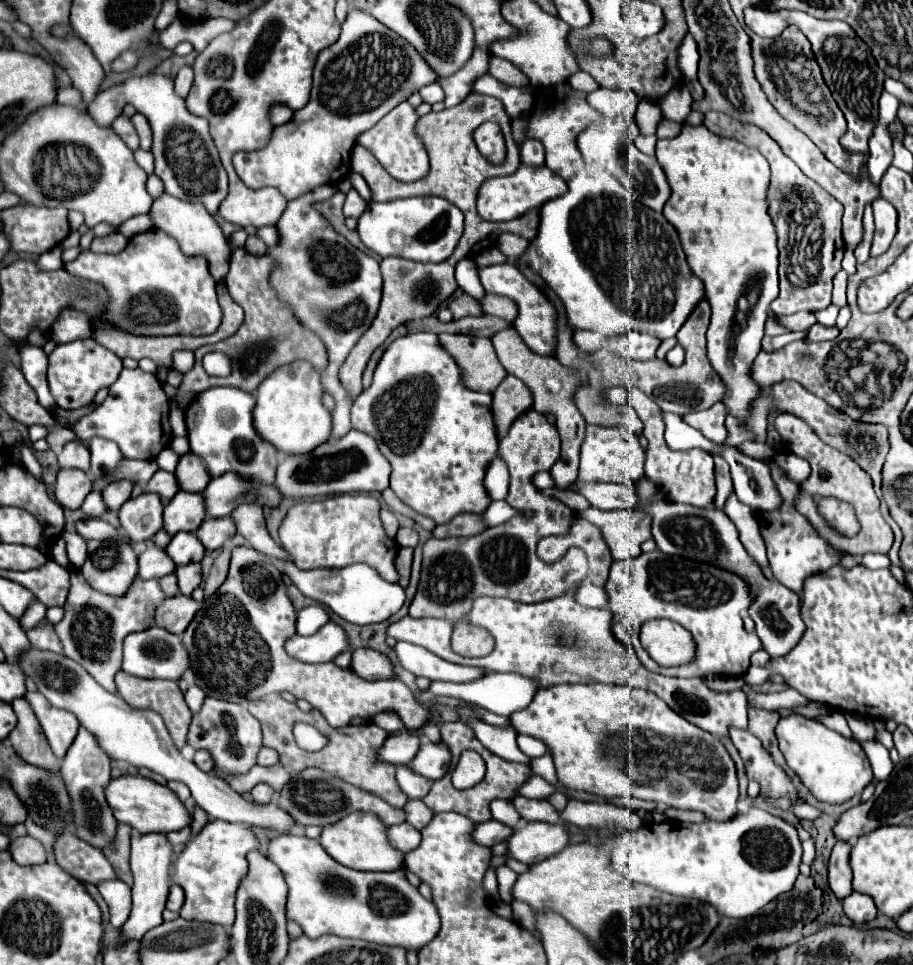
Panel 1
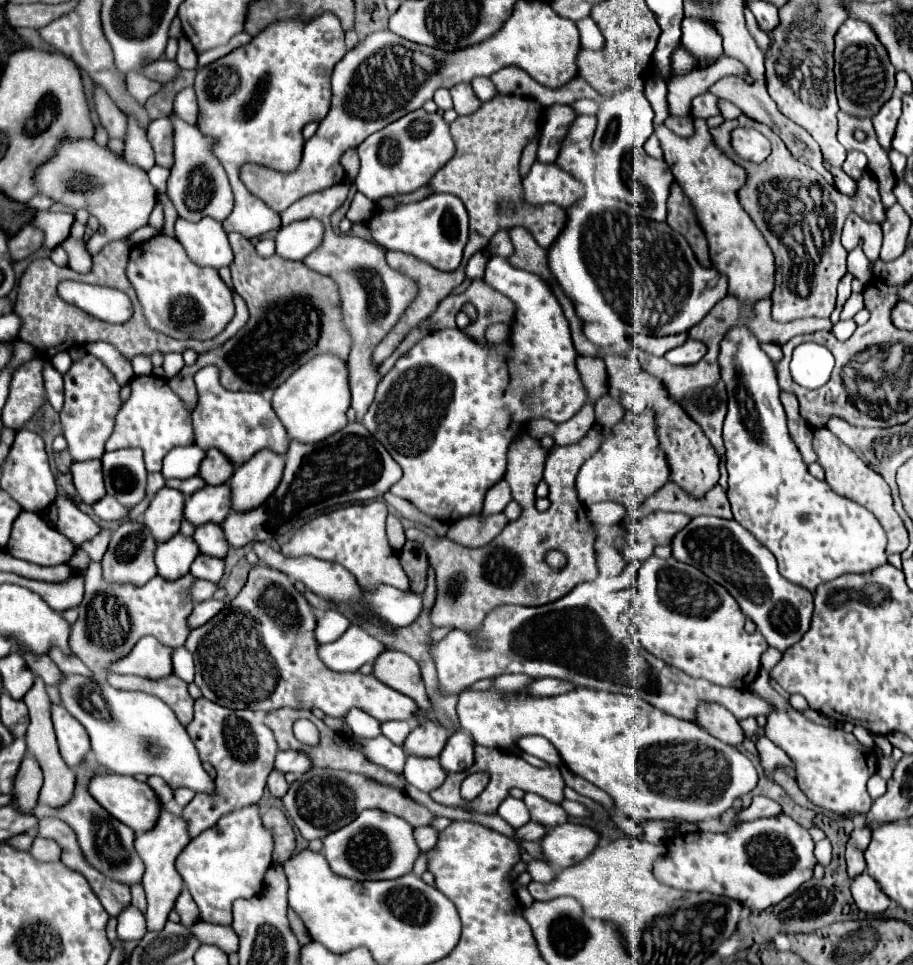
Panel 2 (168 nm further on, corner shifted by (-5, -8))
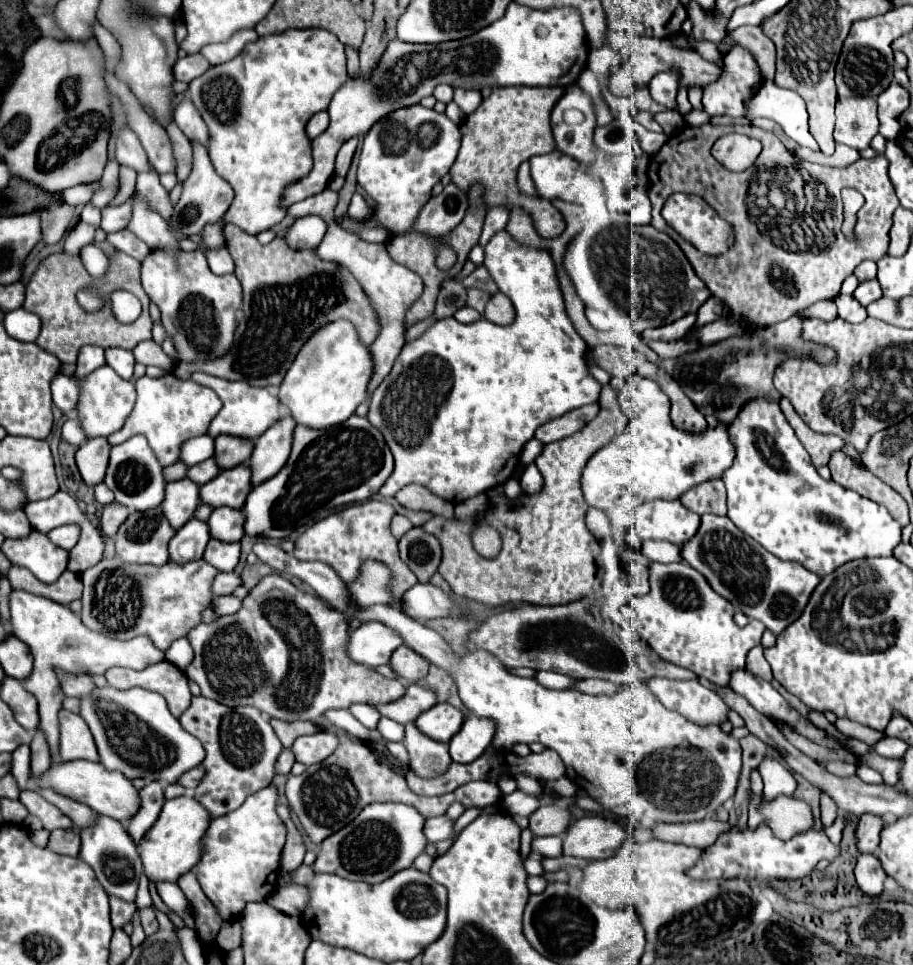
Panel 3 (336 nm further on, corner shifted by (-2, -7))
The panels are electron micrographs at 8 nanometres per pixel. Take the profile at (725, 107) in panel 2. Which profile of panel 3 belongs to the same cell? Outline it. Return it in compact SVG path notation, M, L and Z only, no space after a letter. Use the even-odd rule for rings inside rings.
M775 48L775 67L761 67L761 63L759 63L761 73L763 74L763 78L765 83L763 83L763 87L761 87L761 91L759 91L759 95L755 95L755 99L753 99L753 103L749 103L749 119L755 119L755 117L767 117L767 119L773 119L773 121L777 121L781 127L783 127L783 131L791 137L791 139L795 139L799 145L805 145L805 147L811 147L811 149L815 149L815 151L819 151L819 147L817 147L817 141L813 139L813 135L809 133L809 127L807 127L807 111L805 111L805 101L801 99L801 95L797 95L795 91L791 91L791 89L783 89L783 87L777 87L775 85L774 77L776 73L776 48Z

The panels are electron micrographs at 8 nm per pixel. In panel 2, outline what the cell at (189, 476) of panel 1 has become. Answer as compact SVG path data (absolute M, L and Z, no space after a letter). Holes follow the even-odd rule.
M208 450L198 468L198 476L210 486L226 484L230 480L232 472L234 472L232 464L228 464L224 454L218 450Z

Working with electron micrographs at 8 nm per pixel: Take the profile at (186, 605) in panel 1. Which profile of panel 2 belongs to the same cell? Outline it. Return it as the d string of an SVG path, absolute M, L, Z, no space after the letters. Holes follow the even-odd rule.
M206 600L206 602L200 602L194 606L192 614L188 616L188 626L190 628L198 628L202 624L206 624L216 612L220 612L220 608L224 606L226 602L220 602L220 600Z

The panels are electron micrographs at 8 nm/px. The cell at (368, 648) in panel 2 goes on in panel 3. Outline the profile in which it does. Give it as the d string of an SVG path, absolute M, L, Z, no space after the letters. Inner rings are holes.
M367 621L359 629L351 631L349 657L357 663L379 667L379 665L387 665L391 653L401 645L403 639L395 629L379 621Z

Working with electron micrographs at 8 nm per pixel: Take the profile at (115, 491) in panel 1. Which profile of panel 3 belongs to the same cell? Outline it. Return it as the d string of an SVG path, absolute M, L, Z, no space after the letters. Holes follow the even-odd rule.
M177 461L177 463L169 465L169 467L165 467L165 477L167 477L167 481L179 481L179 479L183 479L187 475L187 469L189 467L183 461Z

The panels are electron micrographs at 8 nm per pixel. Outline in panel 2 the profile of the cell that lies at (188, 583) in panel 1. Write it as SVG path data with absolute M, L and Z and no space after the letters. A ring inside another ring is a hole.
M196 556L190 574L196 576L196 580L208 580L218 584L224 574L224 560L216 560L212 556Z

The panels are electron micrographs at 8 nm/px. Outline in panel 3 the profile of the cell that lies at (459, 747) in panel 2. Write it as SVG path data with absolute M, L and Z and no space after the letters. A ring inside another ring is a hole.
M471 715L465 719L461 731L449 741L451 759L457 763L471 763L473 759L481 757L483 751L491 745L495 727L493 719Z

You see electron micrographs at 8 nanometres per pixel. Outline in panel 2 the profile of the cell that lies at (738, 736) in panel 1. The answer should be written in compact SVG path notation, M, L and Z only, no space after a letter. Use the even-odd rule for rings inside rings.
M704 704L704 708L700 708L700 720L696 720L696 724L704 726L706 732L730 746L740 746L746 738L738 720L718 704Z

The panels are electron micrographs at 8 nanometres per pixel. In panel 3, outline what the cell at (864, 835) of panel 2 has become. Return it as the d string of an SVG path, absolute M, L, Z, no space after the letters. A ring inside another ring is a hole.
M871 813L861 815L859 827L857 827L857 847L861 853L875 853L877 851L883 825L885 825L885 821L877 815L871 815Z

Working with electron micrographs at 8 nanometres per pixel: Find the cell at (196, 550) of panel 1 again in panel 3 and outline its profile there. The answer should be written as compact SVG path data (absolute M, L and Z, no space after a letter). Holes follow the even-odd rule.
M217 507L209 517L211 537L225 539L225 541L241 541L245 535L245 511L243 509L231 509L231 507Z

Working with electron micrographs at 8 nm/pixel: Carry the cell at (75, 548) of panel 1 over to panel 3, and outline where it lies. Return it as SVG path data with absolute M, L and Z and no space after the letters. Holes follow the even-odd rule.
M109 503L103 507L103 515L101 515L101 533L105 537L113 537L117 533L117 529L125 523L125 519L129 517L129 509L121 503Z

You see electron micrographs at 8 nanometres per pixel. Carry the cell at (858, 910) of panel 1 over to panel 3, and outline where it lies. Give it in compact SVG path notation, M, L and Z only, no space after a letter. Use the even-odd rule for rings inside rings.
M867 853L859 855L855 877L857 877L857 885L861 885L861 891L867 895L873 897L883 891L885 871L881 867L881 861L875 855L867 855Z

